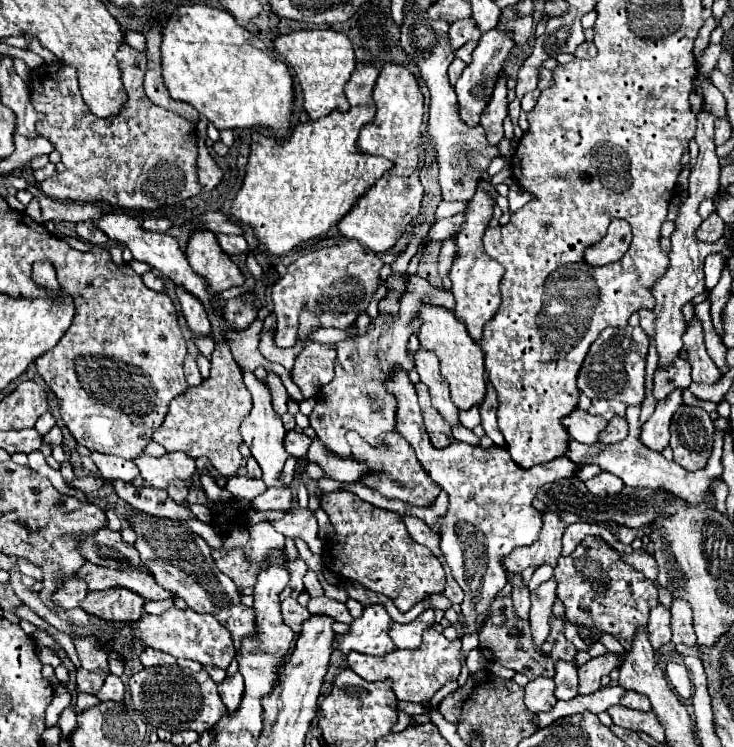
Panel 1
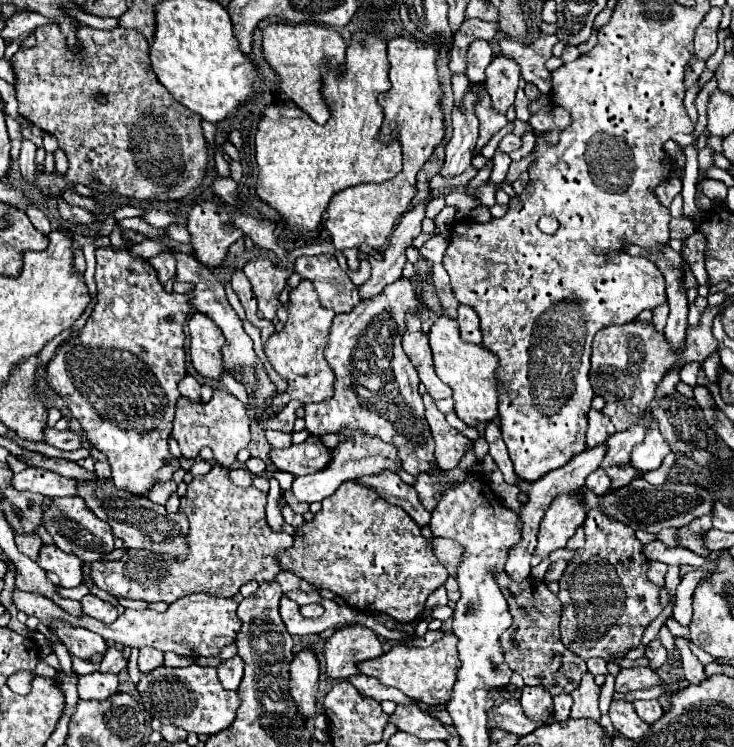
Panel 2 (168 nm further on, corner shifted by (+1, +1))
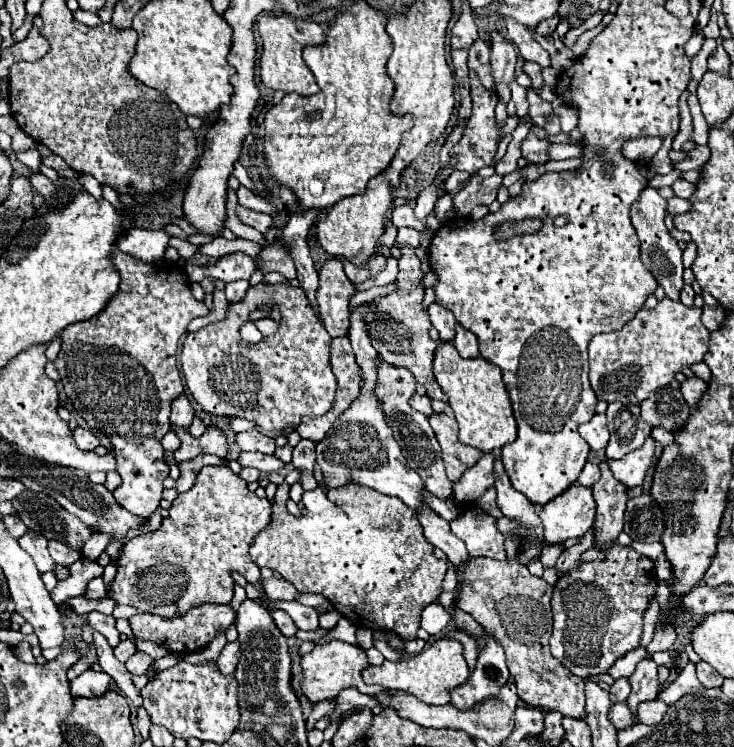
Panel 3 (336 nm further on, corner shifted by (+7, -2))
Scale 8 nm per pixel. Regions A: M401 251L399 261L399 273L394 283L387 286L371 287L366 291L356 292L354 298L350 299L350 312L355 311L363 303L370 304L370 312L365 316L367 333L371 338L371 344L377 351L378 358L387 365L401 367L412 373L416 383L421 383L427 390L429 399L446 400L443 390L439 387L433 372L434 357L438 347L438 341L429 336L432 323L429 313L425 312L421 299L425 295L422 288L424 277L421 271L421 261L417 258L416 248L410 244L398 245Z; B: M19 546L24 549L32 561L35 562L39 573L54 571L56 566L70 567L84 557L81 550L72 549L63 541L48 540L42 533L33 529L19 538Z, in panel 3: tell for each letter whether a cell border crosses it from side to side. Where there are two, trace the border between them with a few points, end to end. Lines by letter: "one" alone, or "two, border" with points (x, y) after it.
A: two, border (394, 283), (394, 288), (391, 292), (376, 296), (369, 303)
B: two, border (48, 540), (47, 550), (56, 565)

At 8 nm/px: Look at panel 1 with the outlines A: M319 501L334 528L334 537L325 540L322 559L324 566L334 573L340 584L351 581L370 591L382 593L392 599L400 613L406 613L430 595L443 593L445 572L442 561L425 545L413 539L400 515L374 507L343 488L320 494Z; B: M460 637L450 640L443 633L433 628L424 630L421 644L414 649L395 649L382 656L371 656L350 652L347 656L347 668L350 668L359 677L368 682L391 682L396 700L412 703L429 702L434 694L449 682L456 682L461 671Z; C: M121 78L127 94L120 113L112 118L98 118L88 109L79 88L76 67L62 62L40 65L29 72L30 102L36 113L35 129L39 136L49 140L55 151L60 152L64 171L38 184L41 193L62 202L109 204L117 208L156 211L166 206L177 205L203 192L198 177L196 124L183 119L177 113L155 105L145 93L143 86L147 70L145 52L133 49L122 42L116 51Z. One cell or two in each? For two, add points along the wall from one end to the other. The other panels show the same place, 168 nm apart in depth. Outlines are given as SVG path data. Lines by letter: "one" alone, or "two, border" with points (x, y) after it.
A: one
B: one
C: one

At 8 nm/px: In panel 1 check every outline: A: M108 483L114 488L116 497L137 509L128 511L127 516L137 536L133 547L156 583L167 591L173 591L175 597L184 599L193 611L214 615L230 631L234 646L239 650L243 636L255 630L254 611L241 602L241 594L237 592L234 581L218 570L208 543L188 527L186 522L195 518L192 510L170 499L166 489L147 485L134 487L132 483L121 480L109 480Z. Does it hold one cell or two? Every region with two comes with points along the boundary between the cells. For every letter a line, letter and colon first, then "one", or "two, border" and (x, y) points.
A: two, border (137, 511), (142, 510), (156, 516), (186, 521)

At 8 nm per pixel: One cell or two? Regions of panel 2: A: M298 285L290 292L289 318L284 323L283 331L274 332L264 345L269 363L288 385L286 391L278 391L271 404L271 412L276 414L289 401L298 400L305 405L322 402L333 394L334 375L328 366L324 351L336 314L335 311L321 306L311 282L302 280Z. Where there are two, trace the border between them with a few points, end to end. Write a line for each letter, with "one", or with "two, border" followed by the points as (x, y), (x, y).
A: one

